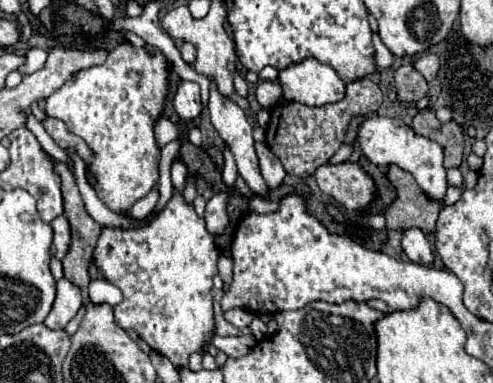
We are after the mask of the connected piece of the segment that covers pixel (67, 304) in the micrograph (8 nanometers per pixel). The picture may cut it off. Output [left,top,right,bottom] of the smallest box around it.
[46,279,82,329]

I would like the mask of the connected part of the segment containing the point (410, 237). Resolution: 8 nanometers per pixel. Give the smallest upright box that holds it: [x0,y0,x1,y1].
[402,229,434,265]

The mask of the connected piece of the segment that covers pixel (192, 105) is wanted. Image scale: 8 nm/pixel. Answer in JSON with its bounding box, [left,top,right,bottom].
[174,81,202,121]

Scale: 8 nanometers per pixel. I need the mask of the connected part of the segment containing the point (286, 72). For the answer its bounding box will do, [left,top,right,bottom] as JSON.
[278,59,344,107]

